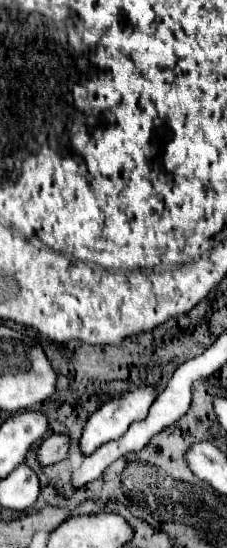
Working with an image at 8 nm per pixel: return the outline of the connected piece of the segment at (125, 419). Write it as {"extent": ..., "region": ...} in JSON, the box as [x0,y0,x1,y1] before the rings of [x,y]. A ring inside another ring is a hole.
{"extent":[78,386,154,456],"region":[[[154,386],[138,388],[134,392],[126,392],[120,398],[106,402],[100,410],[96,410],[84,426],[78,448],[82,456],[90,456],[102,444],[120,438],[130,422],[140,420],[148,414],[150,404],[154,402]]]}

